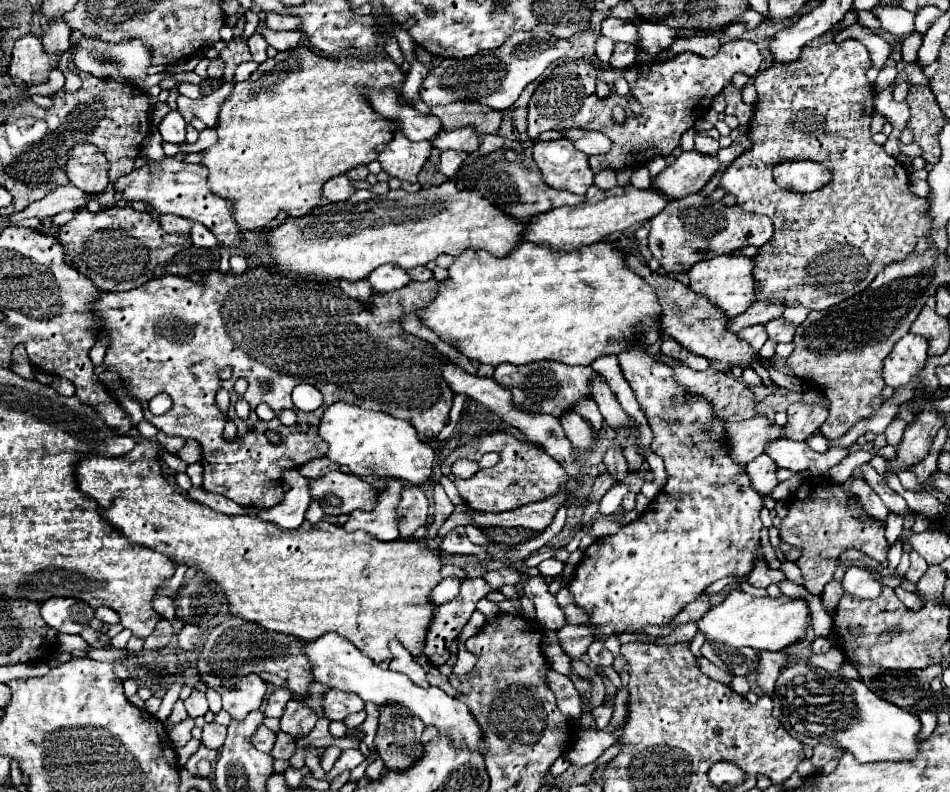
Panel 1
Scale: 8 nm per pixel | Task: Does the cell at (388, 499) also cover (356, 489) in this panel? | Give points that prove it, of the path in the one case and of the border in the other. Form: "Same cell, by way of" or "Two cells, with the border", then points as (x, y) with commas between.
Two cells, with the border (350, 514), (355, 510), (364, 510), (367, 512), (374, 510), (375, 506), (378, 506), (378, 495), (381, 491)

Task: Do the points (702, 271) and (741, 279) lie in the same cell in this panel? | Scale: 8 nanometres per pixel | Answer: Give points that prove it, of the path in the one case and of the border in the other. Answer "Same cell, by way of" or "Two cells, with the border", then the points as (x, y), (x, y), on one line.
Same cell, by way of (719, 279), (729, 284)

